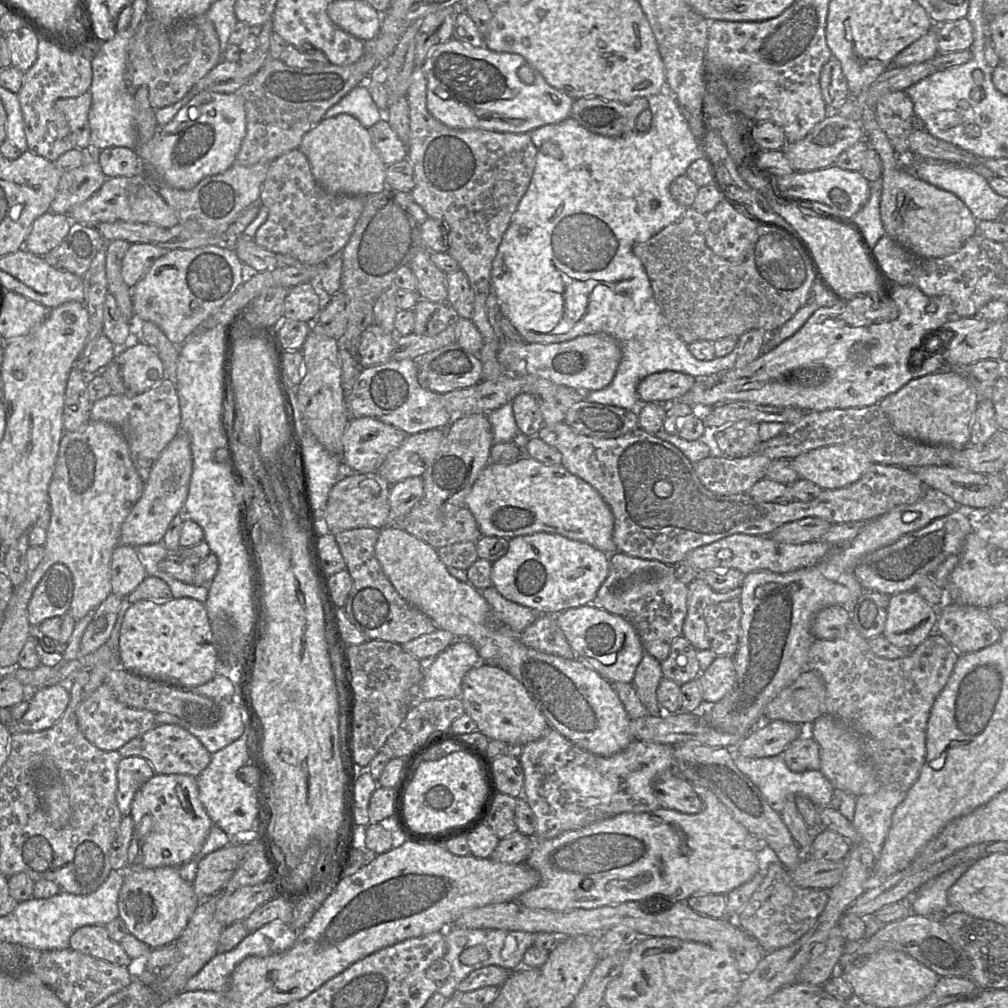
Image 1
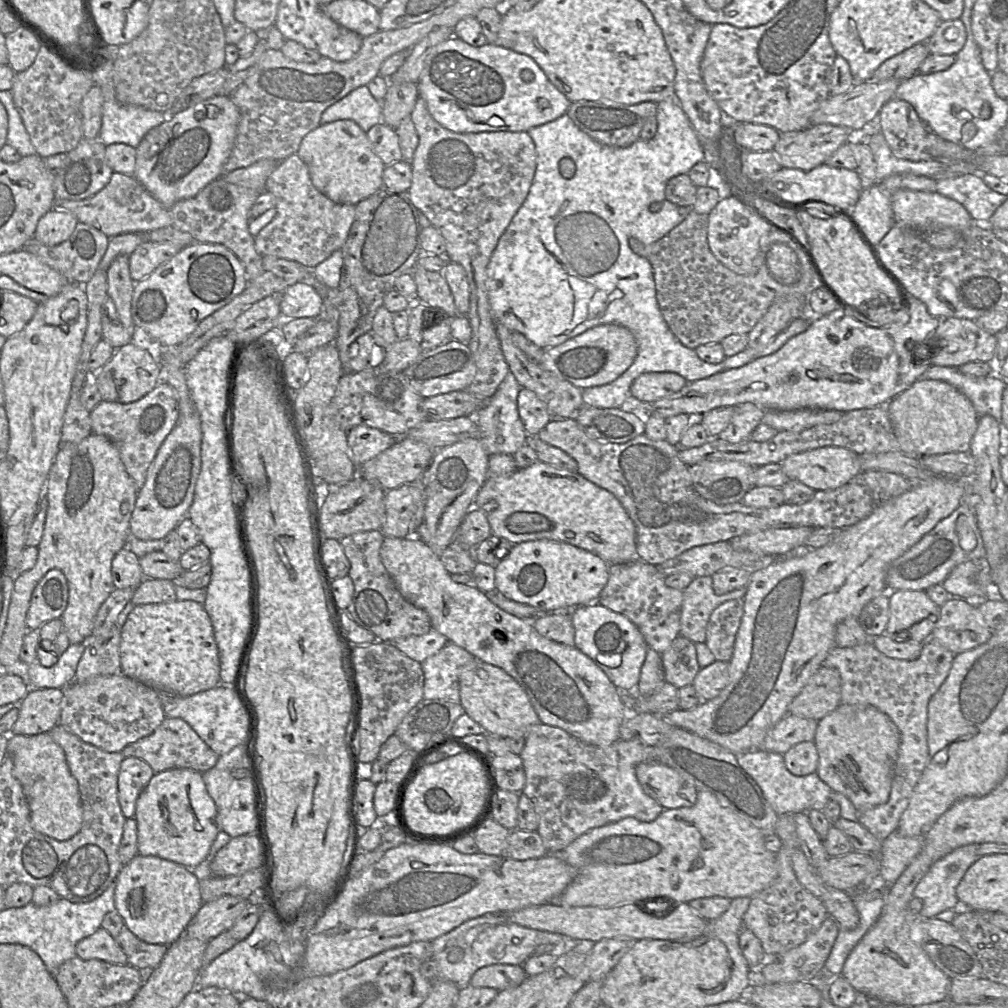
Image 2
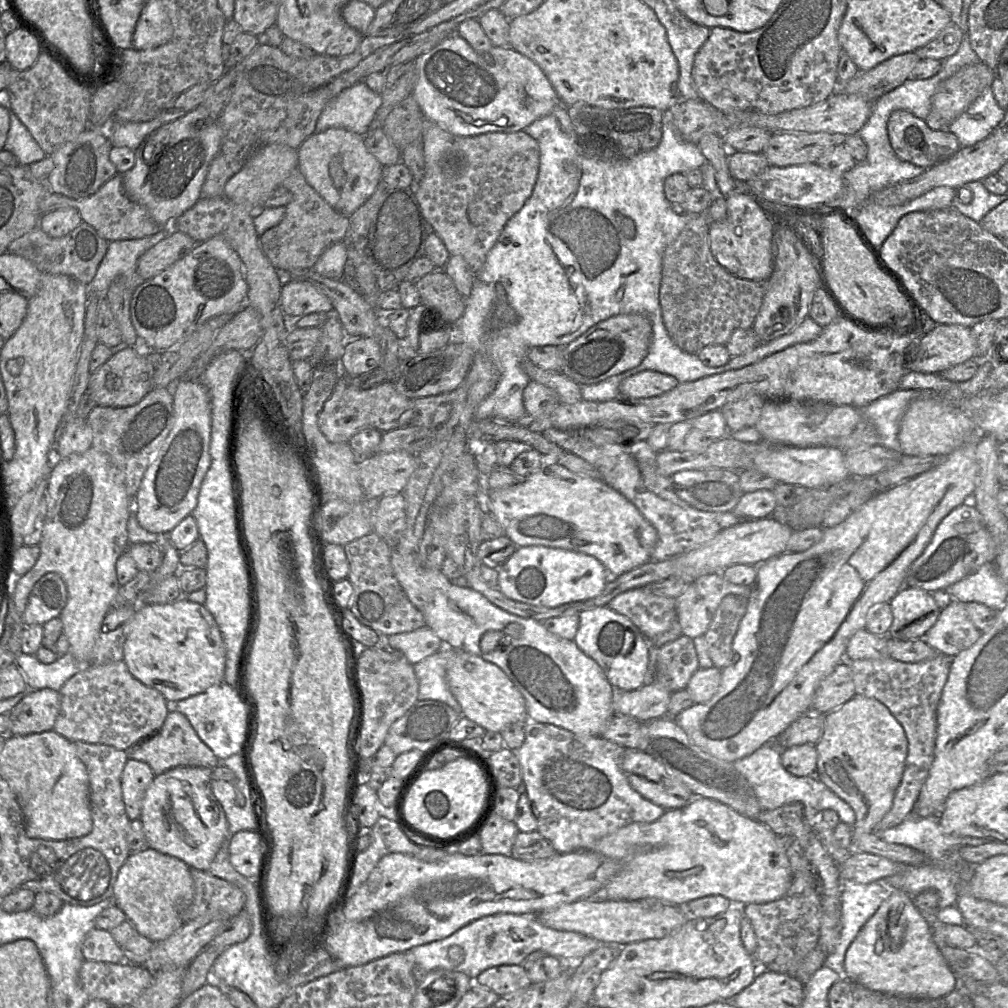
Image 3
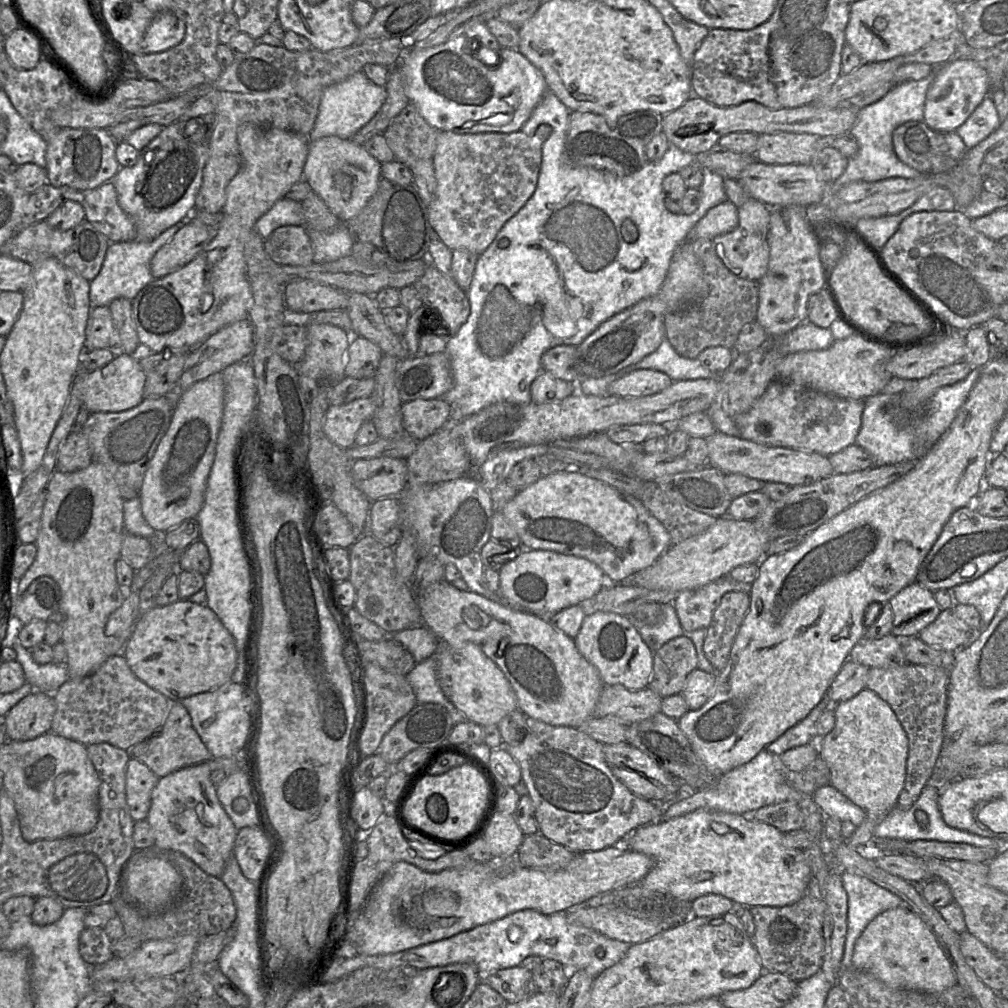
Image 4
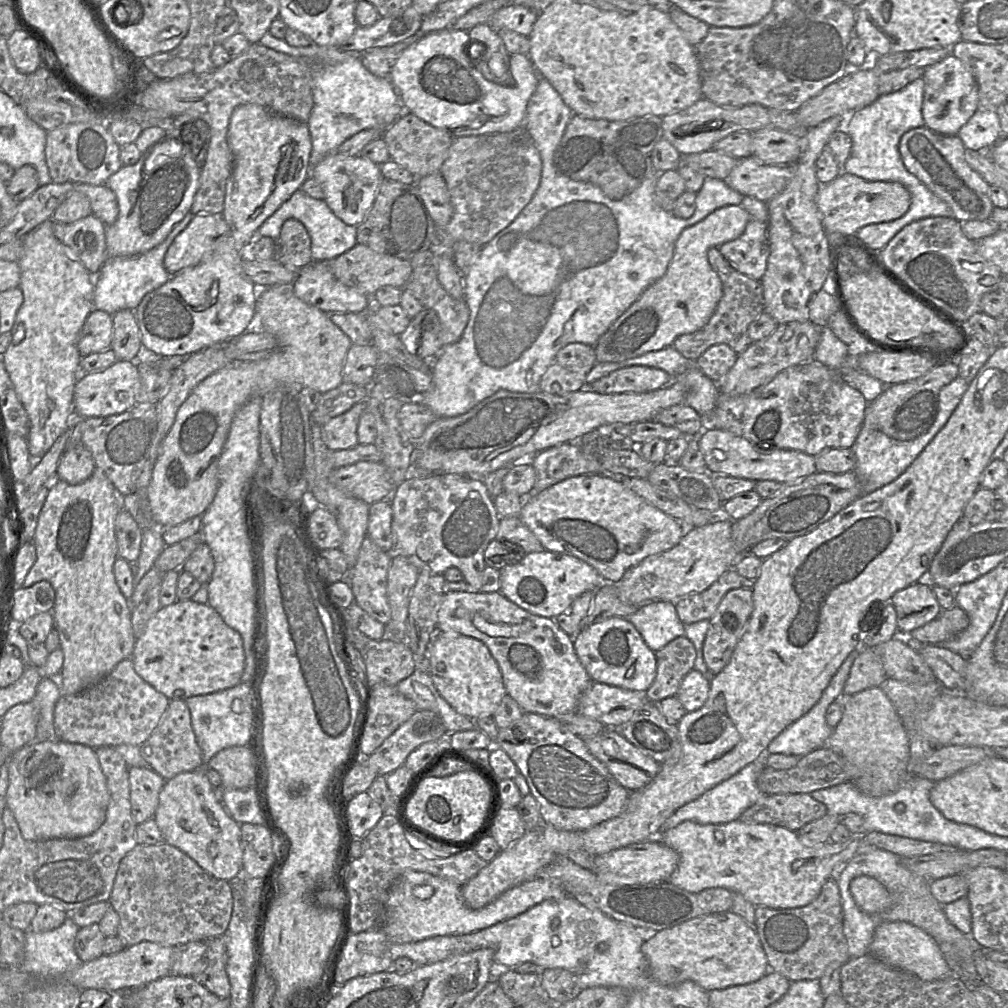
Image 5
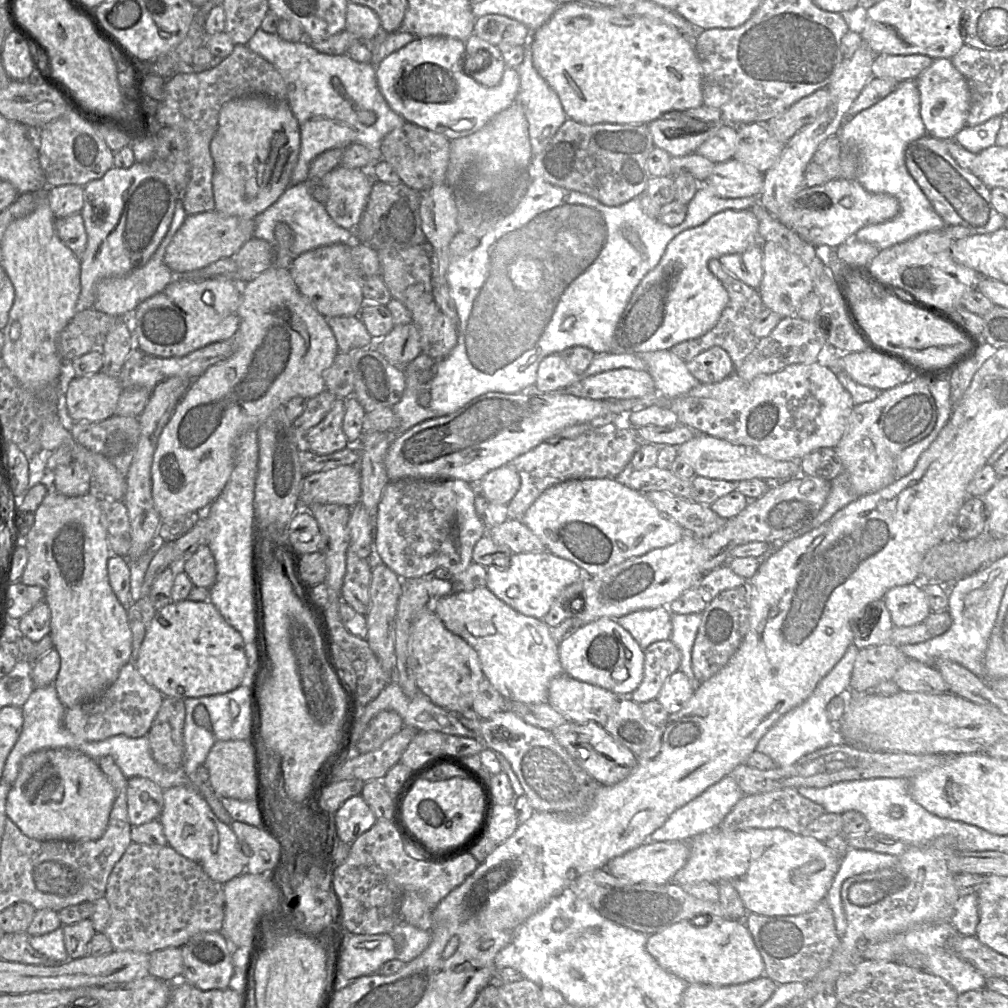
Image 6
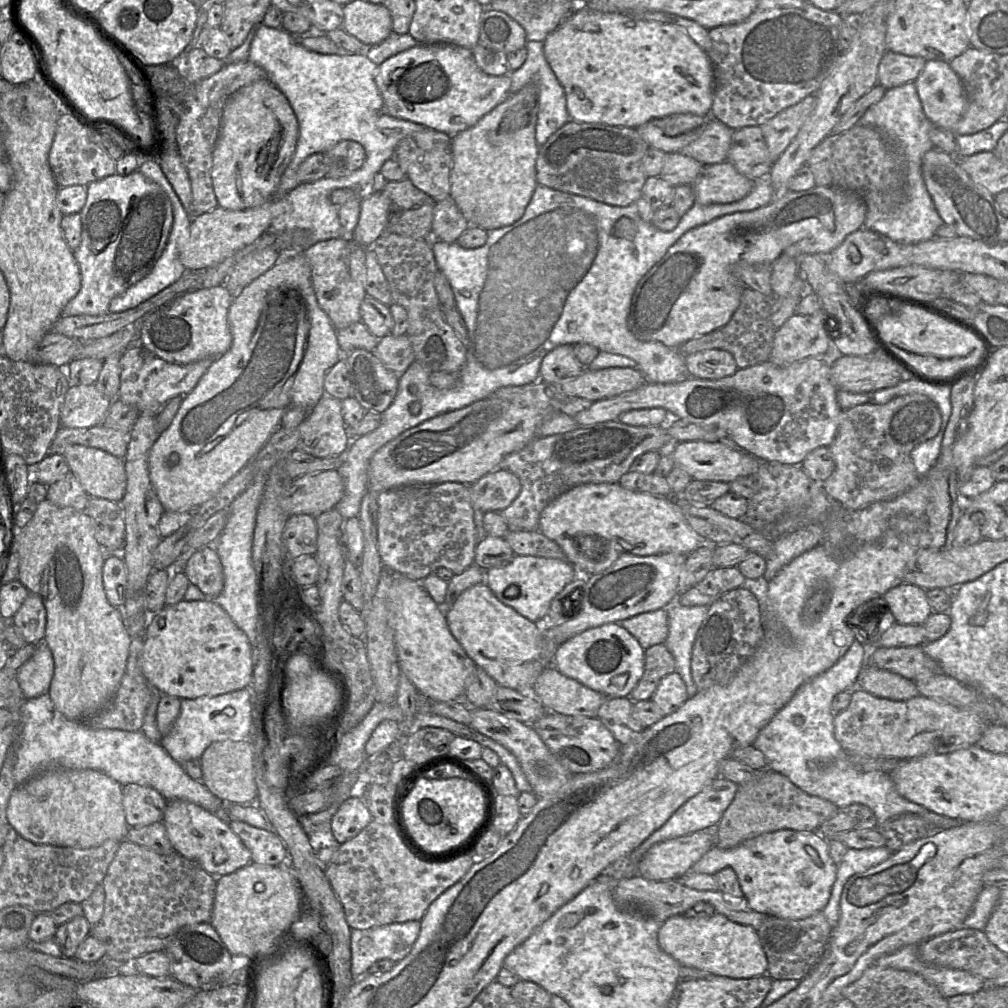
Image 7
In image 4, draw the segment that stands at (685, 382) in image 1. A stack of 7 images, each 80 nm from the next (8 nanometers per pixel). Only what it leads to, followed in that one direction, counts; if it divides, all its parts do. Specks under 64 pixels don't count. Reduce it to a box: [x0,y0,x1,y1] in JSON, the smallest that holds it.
[608,369,673,396]

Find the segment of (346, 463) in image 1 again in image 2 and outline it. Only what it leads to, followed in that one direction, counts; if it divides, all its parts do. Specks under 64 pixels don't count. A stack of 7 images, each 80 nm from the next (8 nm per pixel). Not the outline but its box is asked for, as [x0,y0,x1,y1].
[347,425,397,467]

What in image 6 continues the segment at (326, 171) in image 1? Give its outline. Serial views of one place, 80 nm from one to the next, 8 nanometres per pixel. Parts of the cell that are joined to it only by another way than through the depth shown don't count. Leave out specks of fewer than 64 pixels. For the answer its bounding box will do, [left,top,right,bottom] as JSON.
[319,165,373,230]

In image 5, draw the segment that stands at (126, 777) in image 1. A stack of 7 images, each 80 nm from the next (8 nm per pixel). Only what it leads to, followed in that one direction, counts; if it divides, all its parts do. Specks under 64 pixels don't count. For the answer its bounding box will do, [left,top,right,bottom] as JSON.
[128,767,165,825]

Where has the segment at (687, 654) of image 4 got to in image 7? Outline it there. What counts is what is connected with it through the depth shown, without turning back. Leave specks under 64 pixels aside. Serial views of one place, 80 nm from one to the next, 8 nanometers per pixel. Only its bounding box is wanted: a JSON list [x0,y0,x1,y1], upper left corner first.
[629,643,675,702]

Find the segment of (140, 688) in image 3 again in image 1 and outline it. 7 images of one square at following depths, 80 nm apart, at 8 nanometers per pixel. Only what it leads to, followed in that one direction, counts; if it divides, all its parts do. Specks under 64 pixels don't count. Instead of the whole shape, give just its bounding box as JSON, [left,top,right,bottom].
[77,684,155,751]

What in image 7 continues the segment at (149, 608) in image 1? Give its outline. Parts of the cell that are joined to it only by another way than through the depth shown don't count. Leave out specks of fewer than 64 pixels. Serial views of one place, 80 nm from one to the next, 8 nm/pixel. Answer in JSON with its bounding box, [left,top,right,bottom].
[140,599,253,699]

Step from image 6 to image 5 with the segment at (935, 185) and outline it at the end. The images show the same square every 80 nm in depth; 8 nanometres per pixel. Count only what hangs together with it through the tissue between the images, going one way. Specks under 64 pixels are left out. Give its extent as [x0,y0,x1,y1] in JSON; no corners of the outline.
[898,126,994,222]

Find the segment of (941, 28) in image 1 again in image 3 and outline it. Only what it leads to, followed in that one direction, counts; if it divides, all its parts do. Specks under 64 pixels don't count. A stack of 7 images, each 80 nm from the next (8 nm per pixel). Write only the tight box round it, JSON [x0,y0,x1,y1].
[914,21,963,60]

